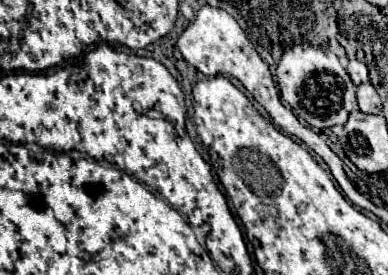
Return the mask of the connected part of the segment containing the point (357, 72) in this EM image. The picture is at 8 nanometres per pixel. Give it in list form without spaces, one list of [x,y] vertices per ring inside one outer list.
[[[352,59],[352,61],[348,63],[346,71],[348,71],[348,75],[350,75],[350,79],[352,79],[352,83],[354,83],[354,85],[368,83],[368,69],[366,69],[366,65],[364,65],[362,61]]]

